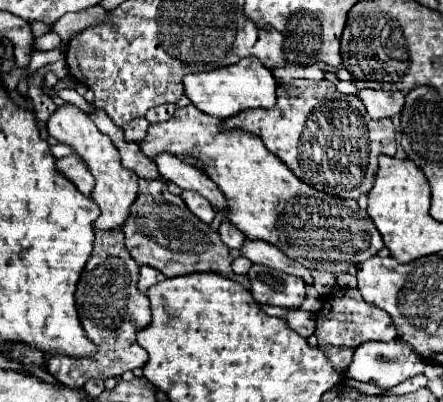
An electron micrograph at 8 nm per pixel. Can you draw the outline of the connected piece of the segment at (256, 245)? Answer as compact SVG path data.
M246 240L242 246L242 256L246 256L248 260L256 262L256 264L264 264L270 266L274 270L280 270L284 274L292 274L302 278L306 284L312 284L312 276L310 272L298 264L296 260L288 258L284 252L280 252L276 246L268 244L268 242L260 242L260 240Z

